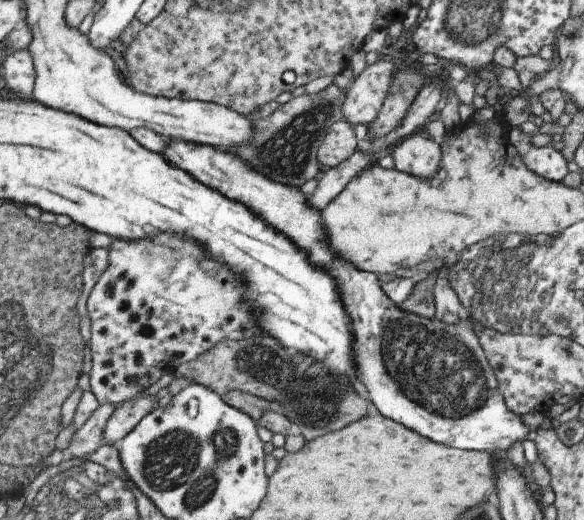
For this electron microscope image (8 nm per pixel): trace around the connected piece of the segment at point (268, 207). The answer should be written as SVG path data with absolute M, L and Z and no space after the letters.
M167 140L167 148L163 156L177 168L189 172L193 178L197 178L201 184L209 188L217 188L217 192L225 192L233 202L249 204L257 216L265 218L273 228L287 234L301 250L309 254L309 260L315 264L321 264L325 272L329 272L333 278L337 278L341 286L341 294L345 300L345 306L349 310L353 332L357 332L357 376L369 390L369 398L375 402L375 408L381 412L381 416L389 416L391 420L397 420L399 424L405 424L407 428L413 428L415 432L421 432L421 436L429 436L431 440L443 442L451 448L459 450L473 450L473 452L507 452L511 450L513 442L523 440L527 434L527 426L519 420L519 416L509 408L505 402L505 394L499 388L497 372L493 370L489 356L485 354L485 348L481 346L479 334L475 330L475 322L459 322L455 326L441 322L439 318L429 320L417 314L411 314L407 310L401 310L399 304L395 304L385 288L381 288L381 280L377 272L365 272L357 264L351 264L349 260L343 260L331 246L331 240L327 238L323 212L309 204L309 196L305 196L299 186L291 186L285 182L277 182L271 176L265 176L261 170L253 168L245 158L239 154L233 154L229 150L221 150L215 146L203 146L193 144L187 140Z

